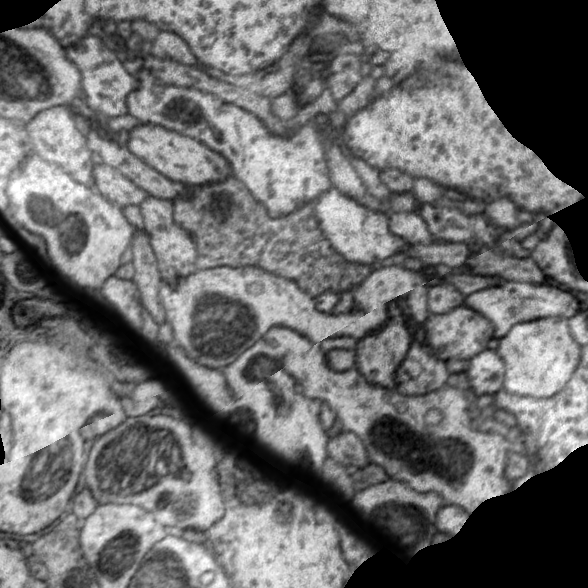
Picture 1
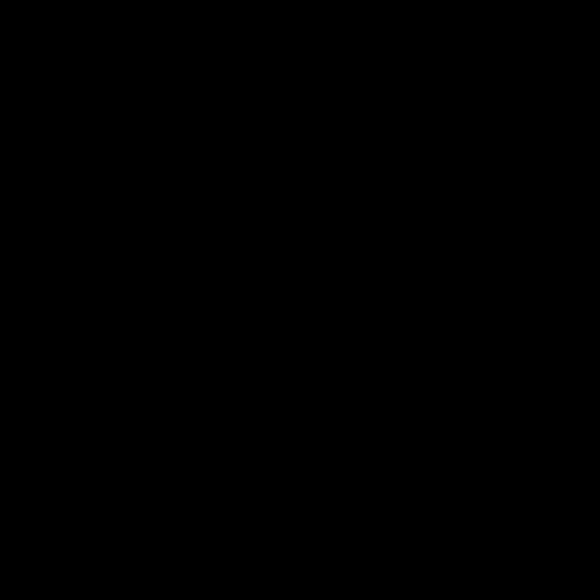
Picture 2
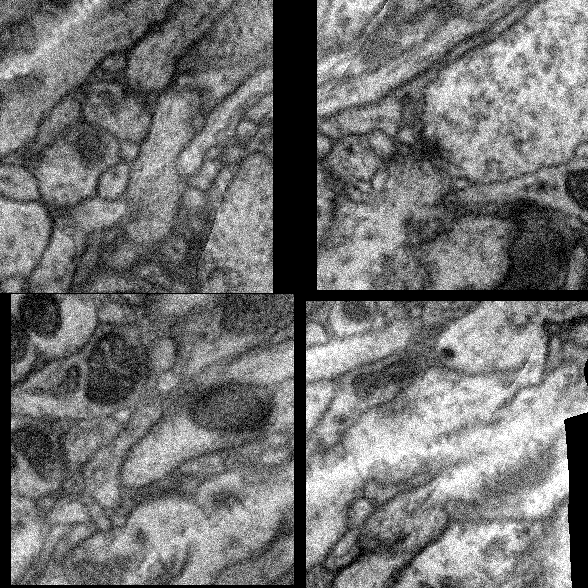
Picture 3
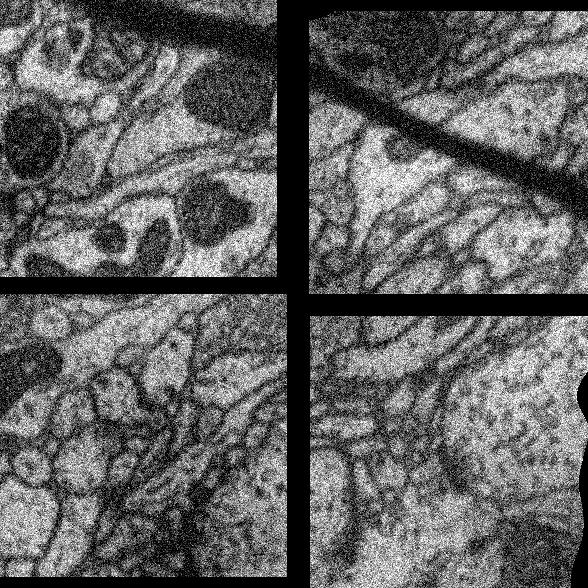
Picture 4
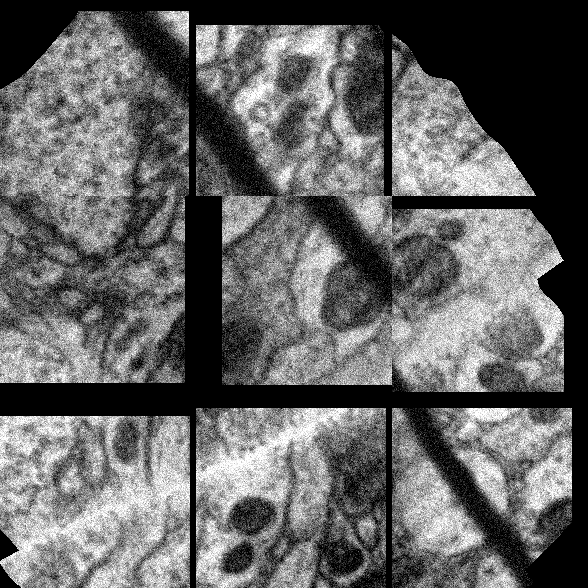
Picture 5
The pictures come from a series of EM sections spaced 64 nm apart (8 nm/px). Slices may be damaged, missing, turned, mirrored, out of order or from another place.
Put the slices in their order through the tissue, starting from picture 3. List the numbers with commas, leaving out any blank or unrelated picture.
3, 4, 1, 5

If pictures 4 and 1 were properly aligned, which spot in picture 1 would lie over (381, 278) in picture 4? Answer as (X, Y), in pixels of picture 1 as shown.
(185, 188)

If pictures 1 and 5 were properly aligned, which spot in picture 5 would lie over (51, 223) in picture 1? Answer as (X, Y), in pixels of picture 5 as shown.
(247, 543)

